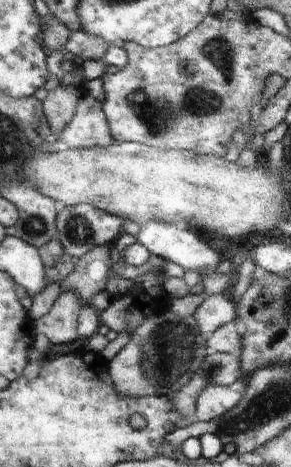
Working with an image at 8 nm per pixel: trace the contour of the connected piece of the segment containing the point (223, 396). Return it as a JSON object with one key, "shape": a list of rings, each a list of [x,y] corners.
{"shape":[[[206,386],[197,395],[194,416],[203,422],[217,420],[225,413],[229,413],[231,408],[241,400],[241,397],[241,393],[232,390],[229,386]]]}

